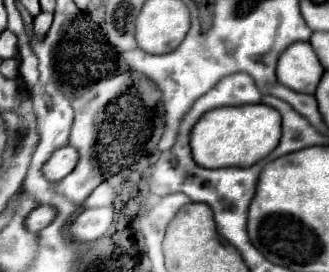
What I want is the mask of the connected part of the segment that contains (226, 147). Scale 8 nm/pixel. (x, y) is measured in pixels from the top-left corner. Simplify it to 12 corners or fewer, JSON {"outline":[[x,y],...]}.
{"outline":[[266,104],[210,110],[192,128],[202,168],[248,168],[280,142]]}

